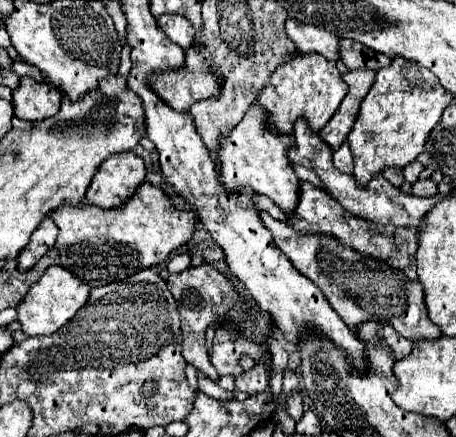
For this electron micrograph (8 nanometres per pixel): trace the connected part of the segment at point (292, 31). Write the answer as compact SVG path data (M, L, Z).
M290 18L286 20L286 34L304 54L318 52L334 62L340 58L340 50L338 50L340 38L336 38L332 32L324 32L324 28L316 28L312 24L298 24L296 20Z

